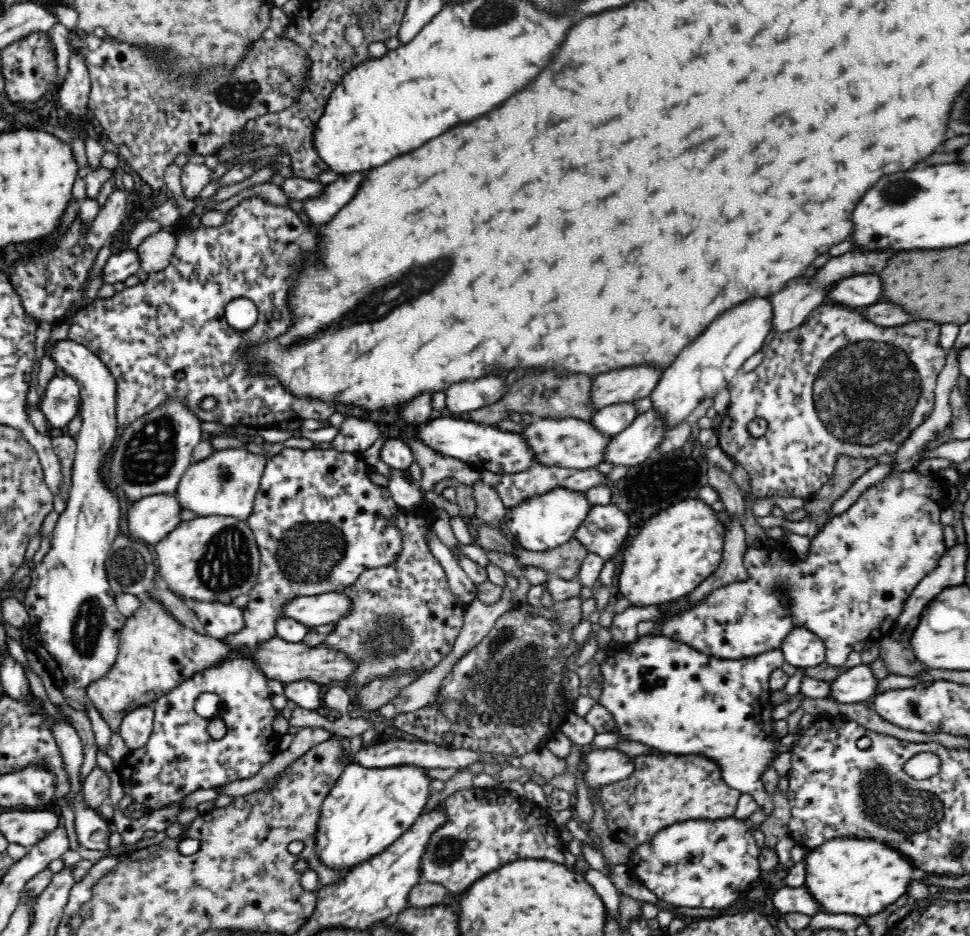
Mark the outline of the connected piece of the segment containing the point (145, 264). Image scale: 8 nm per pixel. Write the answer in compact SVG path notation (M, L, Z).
M162 228L146 238L136 251L141 259L141 275L165 270L174 257L177 237Z

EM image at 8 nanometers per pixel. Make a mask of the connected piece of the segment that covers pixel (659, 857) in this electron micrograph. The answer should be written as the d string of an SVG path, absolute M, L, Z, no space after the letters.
M738 818L685 821L659 830L648 842L632 850L626 863L631 874L656 896L677 907L725 909L760 879L760 847L749 826Z

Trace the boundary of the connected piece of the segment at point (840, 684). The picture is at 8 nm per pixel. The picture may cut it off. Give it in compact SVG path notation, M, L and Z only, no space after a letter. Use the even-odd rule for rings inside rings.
M861 663L833 680L829 700L839 704L865 702L875 694L878 686L879 680L870 665Z

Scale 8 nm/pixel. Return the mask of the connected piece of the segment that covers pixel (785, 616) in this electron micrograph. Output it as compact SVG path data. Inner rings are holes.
M915 470L888 476L868 487L845 512L829 518L810 538L811 547L803 561L797 559L786 543L781 544L785 547L777 546L773 536L769 545L761 549L748 548L745 552L746 579L714 590L702 598L702 602L694 602L694 606L682 610L680 614L667 616L663 605L630 606L614 615L609 631L617 643L632 643L638 636L638 622L651 620L660 625L662 636L684 642L709 657L741 659L778 650L792 630L808 629L823 640L826 664L843 666L856 642L871 639L879 642L891 635L896 618L900 616L911 592L938 566L938 561L947 550L940 512L950 506L946 500L948 487L940 482L936 472L926 477ZM777 585L789 589L789 605L786 607L776 597L774 591Z

